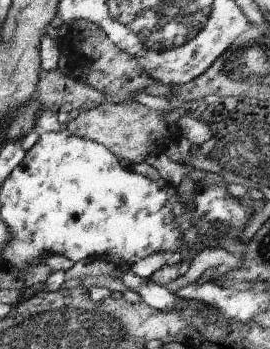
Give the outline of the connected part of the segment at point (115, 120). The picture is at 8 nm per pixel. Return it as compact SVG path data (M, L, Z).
M134 100L122 103L104 102L92 109L71 115L64 131L80 139L95 141L103 145L114 157L119 160L127 159L132 165L142 163L150 155L163 154L170 142L180 138L181 131L176 121L187 115L187 110L183 105L175 103L169 112L161 112Z

